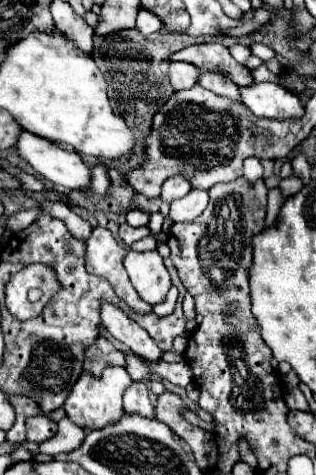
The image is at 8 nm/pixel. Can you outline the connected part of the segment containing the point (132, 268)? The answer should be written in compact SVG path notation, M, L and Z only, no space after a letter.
M129 251L125 257L125 269L143 301L157 305L165 299L171 279L163 265L163 257L157 251Z

